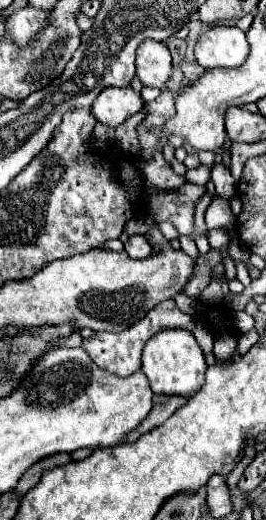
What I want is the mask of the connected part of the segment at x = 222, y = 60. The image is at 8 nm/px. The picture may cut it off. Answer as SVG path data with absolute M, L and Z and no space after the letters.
M218 25L198 39L194 53L204 69L238 67L248 59L250 43L242 29Z

